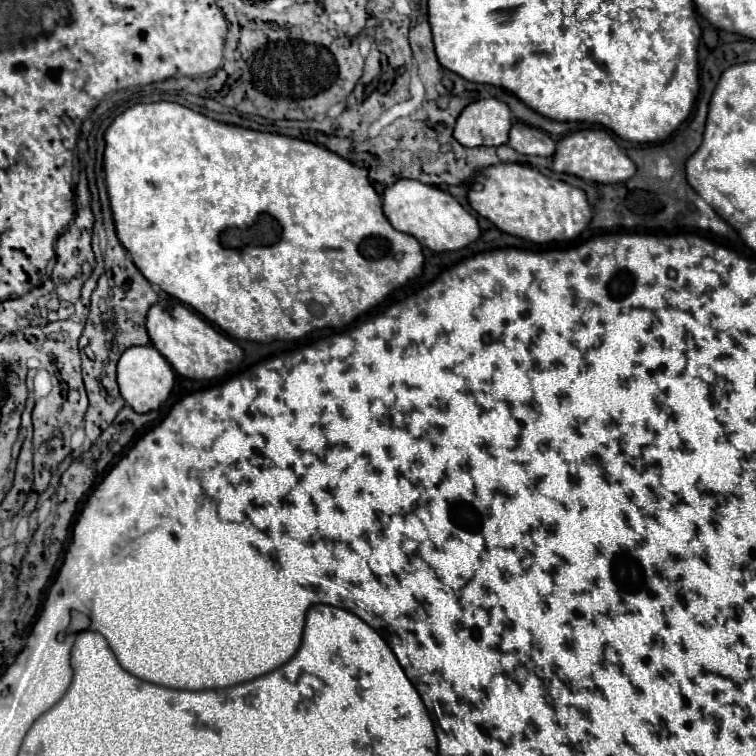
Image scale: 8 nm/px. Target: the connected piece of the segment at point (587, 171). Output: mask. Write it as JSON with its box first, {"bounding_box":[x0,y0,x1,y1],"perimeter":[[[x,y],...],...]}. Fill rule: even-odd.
{"bounding_box":[554,130,634,184],"perimeter":[[[582,130],[570,136],[564,136],[554,154],[554,170],[574,174],[582,180],[598,182],[598,184],[620,184],[634,176],[634,162],[620,150],[620,146],[612,140],[612,136],[604,130]]]}

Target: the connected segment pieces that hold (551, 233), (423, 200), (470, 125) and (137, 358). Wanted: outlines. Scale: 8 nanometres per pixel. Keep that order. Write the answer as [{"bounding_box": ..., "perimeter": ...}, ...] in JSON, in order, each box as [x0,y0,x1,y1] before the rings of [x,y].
[{"bounding_box":[468,164,592,244],"perimeter":[[[494,164],[476,174],[468,192],[470,206],[488,218],[498,230],[534,244],[570,242],[592,220],[592,208],[584,190],[552,180],[526,164]]]},{"bounding_box":[382,178,480,252],"perimeter":[[[404,178],[388,186],[382,198],[384,198],[384,214],[390,220],[390,224],[396,230],[414,236],[422,246],[430,248],[432,252],[460,250],[470,242],[478,240],[480,236],[478,220],[468,210],[464,210],[448,192],[436,186]]]},{"bounding_box":[454,98,510,148],"perimeter":[[[486,98],[462,110],[454,126],[454,138],[468,148],[502,146],[508,142],[510,126],[510,108],[496,98]]]},{"bounding_box":[118,346,176,412],"perimeter":[[[132,346],[128,348],[118,362],[118,386],[122,398],[136,410],[136,412],[152,412],[158,410],[170,396],[174,388],[176,374],[168,360],[152,346]]]}]

